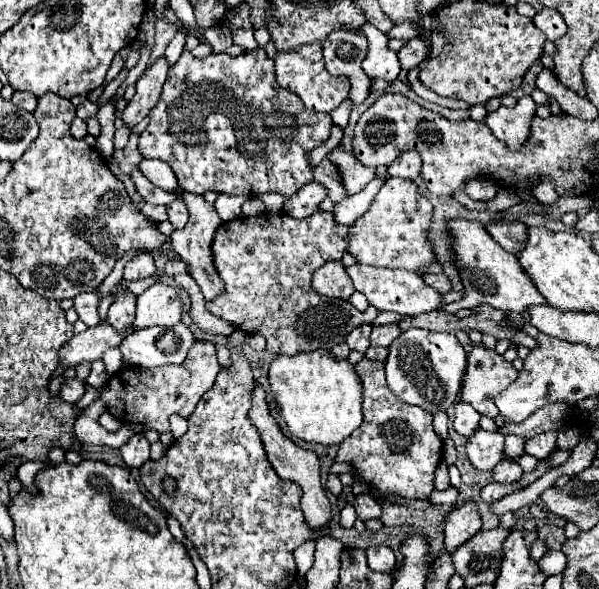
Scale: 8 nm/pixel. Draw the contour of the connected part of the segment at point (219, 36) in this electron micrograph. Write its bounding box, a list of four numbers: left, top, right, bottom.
[202,27,232,53]

